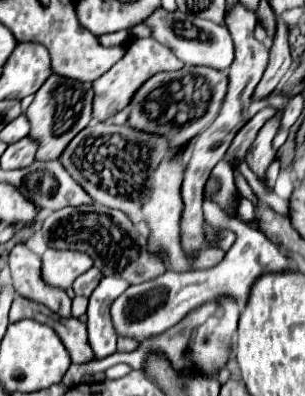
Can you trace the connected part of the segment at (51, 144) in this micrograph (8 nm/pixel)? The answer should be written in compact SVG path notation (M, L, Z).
M51 75L43 87L35 93L33 103L27 107L25 115L31 123L29 137L39 143L35 161L53 161L59 159L77 131L85 129L91 121L91 103L93 103L93 89L89 83L79 83L75 79L65 79L59 75Z

